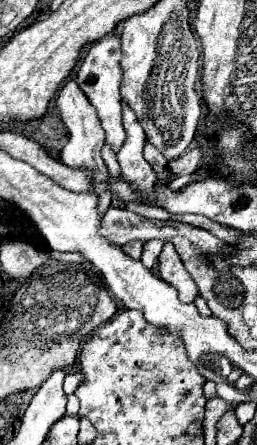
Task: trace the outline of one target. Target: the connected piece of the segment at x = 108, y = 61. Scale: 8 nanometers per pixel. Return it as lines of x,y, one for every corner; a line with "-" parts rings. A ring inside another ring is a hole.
114,34
104,36
100,42
90,44
90,50
86,52
86,58
76,74
76,82
80,86
80,90
86,94
86,98
90,100
90,104
96,108
96,114
102,122
102,128
106,132
106,144
112,148
112,152
116,154
124,140
126,140
126,132
122,126
122,96
120,96
120,38

